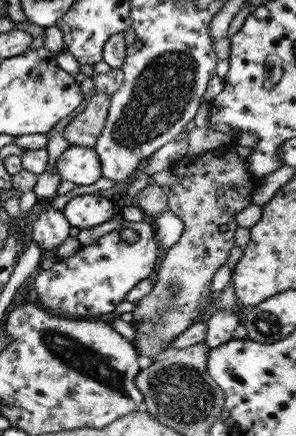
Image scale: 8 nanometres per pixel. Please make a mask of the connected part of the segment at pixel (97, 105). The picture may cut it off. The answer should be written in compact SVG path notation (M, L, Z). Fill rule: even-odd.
M97 87L85 111L69 123L65 129L65 139L69 145L94 148L103 133L110 105L110 95Z

